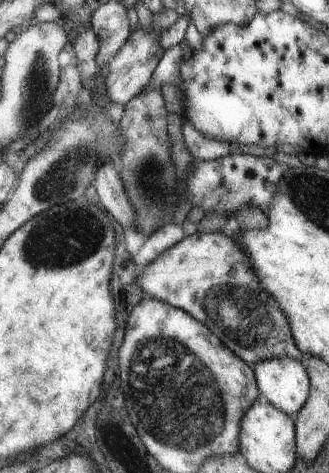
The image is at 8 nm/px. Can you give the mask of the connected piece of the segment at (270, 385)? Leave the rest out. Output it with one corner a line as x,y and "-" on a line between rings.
275,357
252,366
264,401
294,420
309,397
310,378
305,367
289,357

